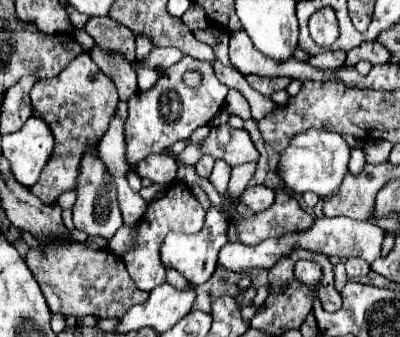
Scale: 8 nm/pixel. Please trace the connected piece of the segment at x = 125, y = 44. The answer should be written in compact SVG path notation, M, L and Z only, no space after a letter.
M98 20L96 26L96 44L104 46L106 50L122 52L132 62L134 56L134 32L126 26L116 24L114 20Z

